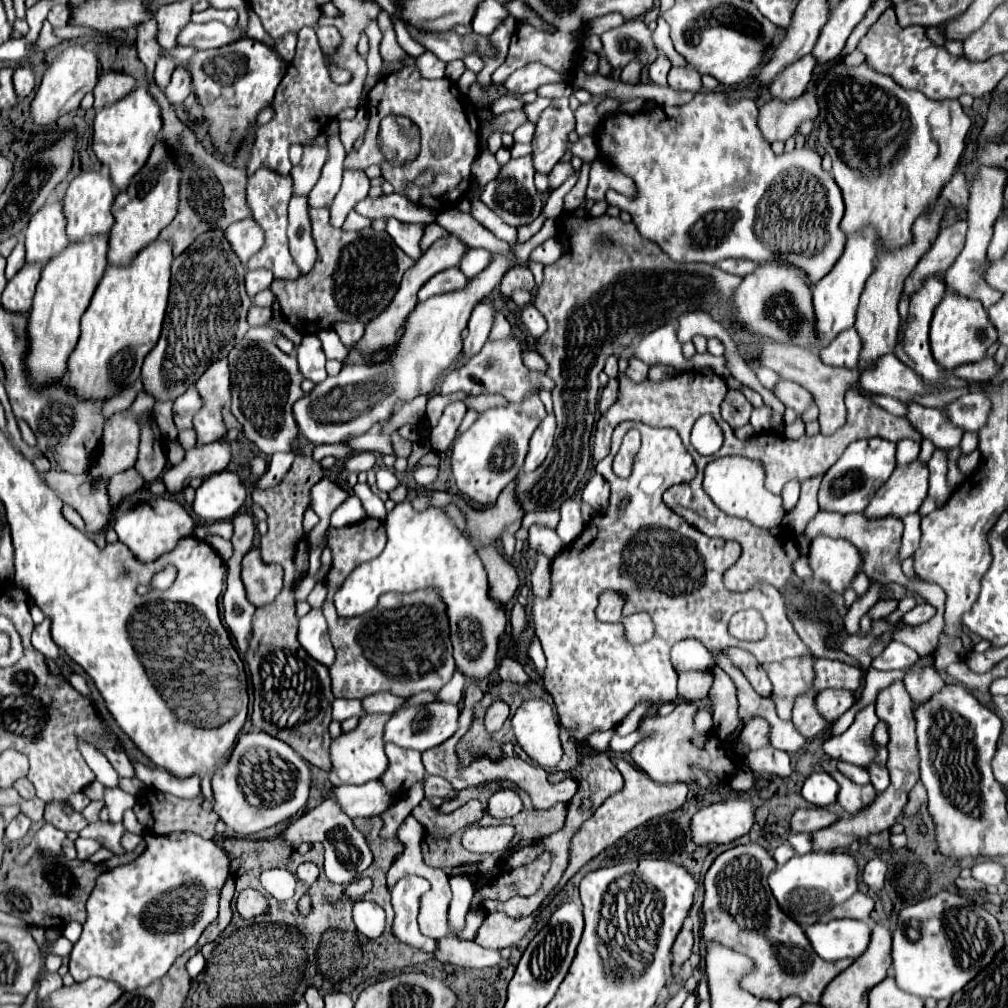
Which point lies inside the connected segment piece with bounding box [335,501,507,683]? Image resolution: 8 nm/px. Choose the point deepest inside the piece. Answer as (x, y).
(423, 550)

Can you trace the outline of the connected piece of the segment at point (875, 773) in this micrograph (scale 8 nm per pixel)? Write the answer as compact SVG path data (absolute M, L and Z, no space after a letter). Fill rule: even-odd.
M873 743L875 745L875 749L877 749L877 757L873 759L873 765L867 765L865 769L869 771L869 775L871 775L871 783L873 783L873 787L877 789L877 793L881 793L881 791L885 791L887 789L887 785L889 785L889 771L887 771L887 747L883 747L883 745L879 745L879 743Z

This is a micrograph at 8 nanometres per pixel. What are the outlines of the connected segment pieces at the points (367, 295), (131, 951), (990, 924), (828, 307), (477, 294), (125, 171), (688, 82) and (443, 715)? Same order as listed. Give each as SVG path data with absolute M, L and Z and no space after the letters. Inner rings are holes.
M309 209L309 215L319 257L313 269L299 279L273 281L271 289L277 293L283 317L301 335L329 329L335 321L371 321L389 305L403 273L415 259L397 249L387 231L375 231L371 227L361 231L337 229L329 223L329 209ZM343 249L347 249L347 255L343 255Z
M175 831L169 835L145 835L147 849L127 865L109 869L97 877L95 889L87 899L87 921L83 933L73 945L69 973L75 981L101 977L115 981L123 991L145 987L161 979L173 961L193 947L203 929L217 919L219 893L229 875L229 857L215 841L207 841L193 831Z
M939 891L899 913L893 933L895 981L903 991L923 999L951 999L995 959L1003 945L1005 933L993 913L965 895Z
M865 229L863 237L861 233L847 237L847 249L837 261L837 265L831 269L829 275L825 275L817 285L813 285L813 311L815 311L815 331L817 331L817 345L819 349L827 347L841 331L853 327L855 313L859 305L859 295L865 287L865 281L873 273L873 261L877 257L877 233L873 229Z
M493 255L493 263L483 273L473 277L465 289L419 301L409 313L393 353L389 353L381 363L343 365L337 377L327 377L317 383L313 391L293 407L299 431L305 439L315 445L347 441L367 433L375 423L387 421L399 403L413 401L419 395L433 395L439 377L461 353L461 331L467 327L473 305L501 283L507 269L509 261L503 255Z
M135 87L125 99L103 107L95 117L93 131L93 153L109 169L109 177L117 191L125 191L129 181L137 171L145 165L153 145L157 143L157 135L161 131L161 113L147 87Z
M691 65L671 67L671 71L667 75L667 83L675 91L691 91L691 93L701 91L701 75Z
M427 703L423 707L409 707L409 709L399 709L389 723L385 725L385 741L393 741L395 745L401 745L405 749L415 749L415 751L427 751L431 747L437 747L445 743L455 731L457 731L457 719L459 719L459 709L457 705L449 703Z

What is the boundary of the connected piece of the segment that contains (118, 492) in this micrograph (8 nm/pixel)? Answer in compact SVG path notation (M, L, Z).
M127 469L125 473L117 473L109 479L109 497L111 503L117 505L123 501L123 497L133 495L135 491L139 491L145 485L143 477L139 475L137 469Z

